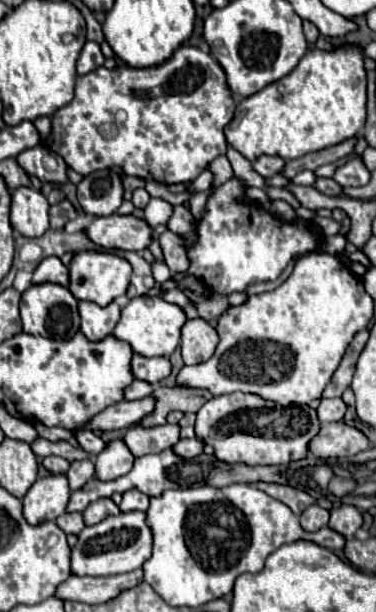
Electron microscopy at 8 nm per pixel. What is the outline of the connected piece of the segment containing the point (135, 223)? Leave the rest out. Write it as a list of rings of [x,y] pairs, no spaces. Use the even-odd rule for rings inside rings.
[[[111,214],[105,218],[95,218],[85,228],[87,238],[105,250],[143,250],[151,244],[151,228],[145,220],[135,216]]]

